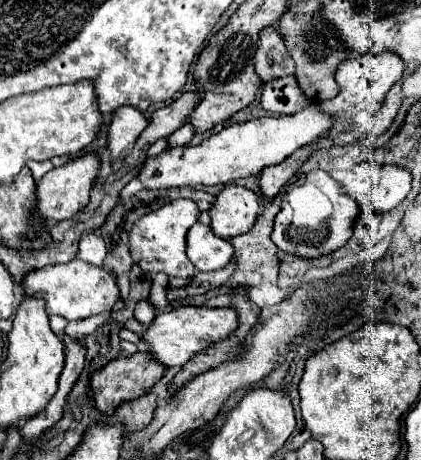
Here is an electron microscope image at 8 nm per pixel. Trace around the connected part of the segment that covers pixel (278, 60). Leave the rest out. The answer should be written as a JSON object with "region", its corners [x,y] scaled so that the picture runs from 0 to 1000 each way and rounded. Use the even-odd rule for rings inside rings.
{"region":[[[637,59],[618,70],[603,141],[622,176],[646,176],[698,159],[698,133],[689,128],[675,91],[651,59]]]}

